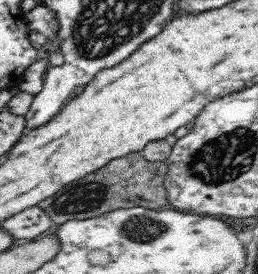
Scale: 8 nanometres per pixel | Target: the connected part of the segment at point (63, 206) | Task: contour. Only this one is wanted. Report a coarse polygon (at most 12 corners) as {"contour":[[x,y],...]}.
{"contour":[[140,152],[38,203],[55,227],[114,209],[168,207],[168,167]]}

